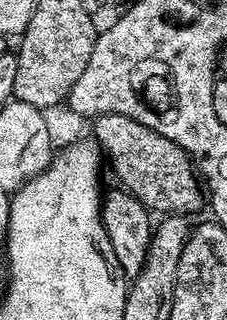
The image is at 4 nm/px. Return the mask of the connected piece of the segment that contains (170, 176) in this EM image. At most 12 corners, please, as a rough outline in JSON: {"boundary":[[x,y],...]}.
{"boundary":[[127,115],[92,118],[120,184],[157,215],[207,201],[193,158]]}

